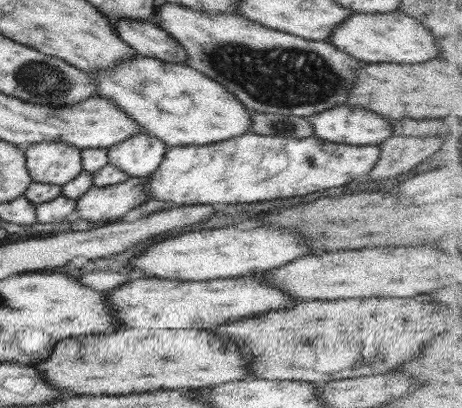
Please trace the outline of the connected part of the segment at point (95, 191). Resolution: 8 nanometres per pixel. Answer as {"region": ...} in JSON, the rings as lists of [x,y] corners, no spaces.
{"region":[[[148,176],[143,178],[130,177],[127,182],[113,184],[113,186],[103,186],[103,188],[93,186],[75,202],[75,210],[77,210],[81,218],[88,220],[89,222],[96,223],[101,222],[101,220],[104,222],[109,220],[120,221],[122,216],[125,216],[126,212],[138,208],[151,199],[148,192],[145,190],[147,178]]]}

